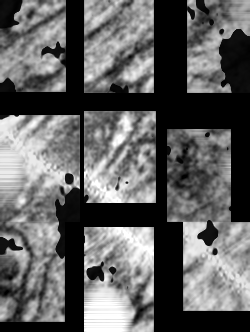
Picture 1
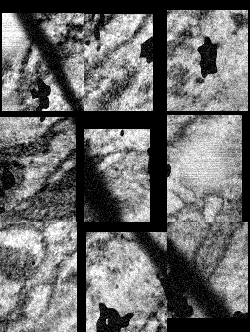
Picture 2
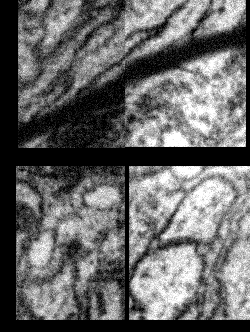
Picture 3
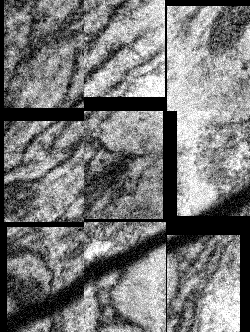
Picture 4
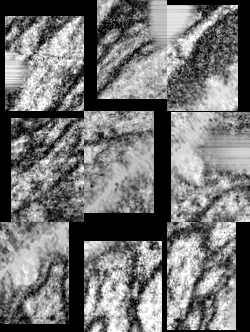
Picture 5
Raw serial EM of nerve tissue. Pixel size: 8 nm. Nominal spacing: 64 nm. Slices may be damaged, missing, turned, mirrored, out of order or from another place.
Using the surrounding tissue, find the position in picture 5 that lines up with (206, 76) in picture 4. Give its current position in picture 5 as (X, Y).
(187, 83)

